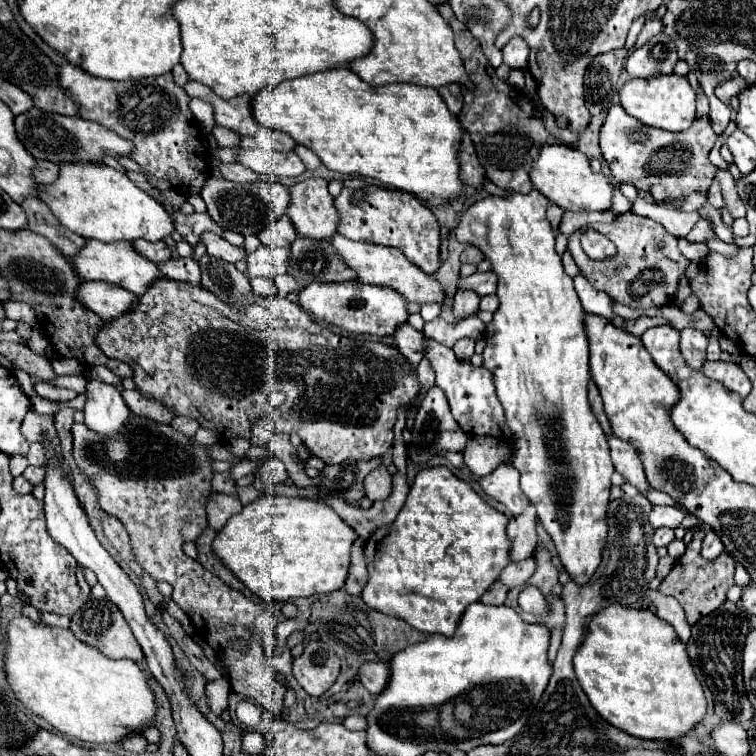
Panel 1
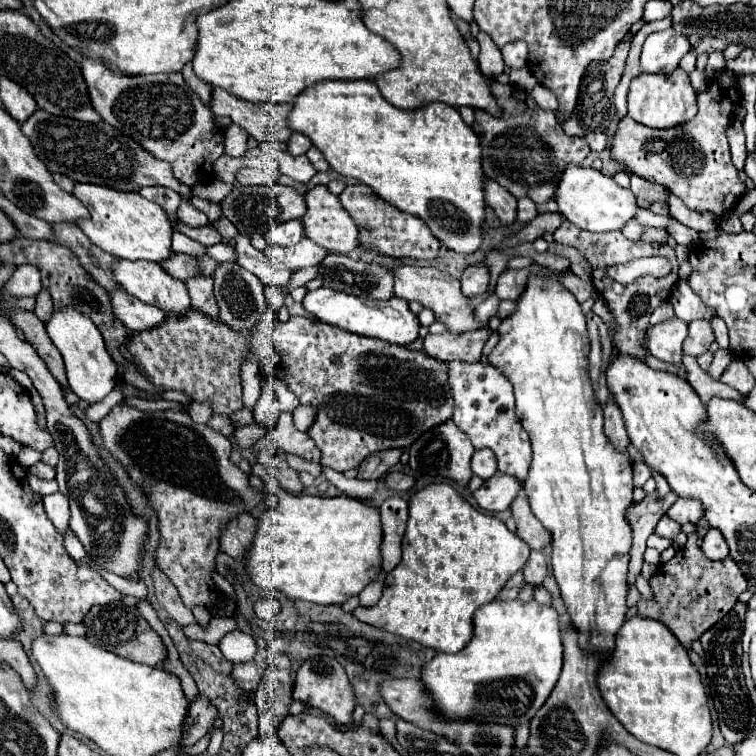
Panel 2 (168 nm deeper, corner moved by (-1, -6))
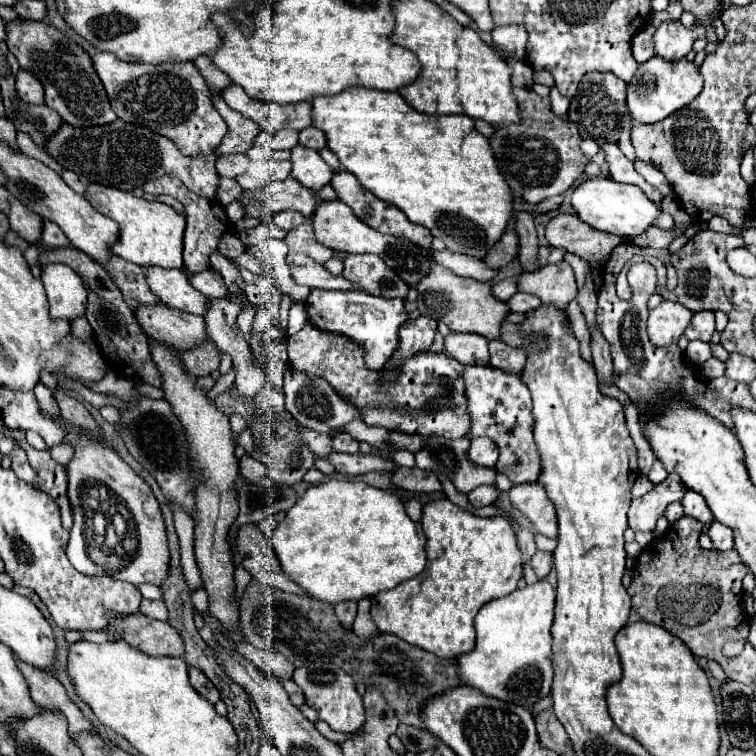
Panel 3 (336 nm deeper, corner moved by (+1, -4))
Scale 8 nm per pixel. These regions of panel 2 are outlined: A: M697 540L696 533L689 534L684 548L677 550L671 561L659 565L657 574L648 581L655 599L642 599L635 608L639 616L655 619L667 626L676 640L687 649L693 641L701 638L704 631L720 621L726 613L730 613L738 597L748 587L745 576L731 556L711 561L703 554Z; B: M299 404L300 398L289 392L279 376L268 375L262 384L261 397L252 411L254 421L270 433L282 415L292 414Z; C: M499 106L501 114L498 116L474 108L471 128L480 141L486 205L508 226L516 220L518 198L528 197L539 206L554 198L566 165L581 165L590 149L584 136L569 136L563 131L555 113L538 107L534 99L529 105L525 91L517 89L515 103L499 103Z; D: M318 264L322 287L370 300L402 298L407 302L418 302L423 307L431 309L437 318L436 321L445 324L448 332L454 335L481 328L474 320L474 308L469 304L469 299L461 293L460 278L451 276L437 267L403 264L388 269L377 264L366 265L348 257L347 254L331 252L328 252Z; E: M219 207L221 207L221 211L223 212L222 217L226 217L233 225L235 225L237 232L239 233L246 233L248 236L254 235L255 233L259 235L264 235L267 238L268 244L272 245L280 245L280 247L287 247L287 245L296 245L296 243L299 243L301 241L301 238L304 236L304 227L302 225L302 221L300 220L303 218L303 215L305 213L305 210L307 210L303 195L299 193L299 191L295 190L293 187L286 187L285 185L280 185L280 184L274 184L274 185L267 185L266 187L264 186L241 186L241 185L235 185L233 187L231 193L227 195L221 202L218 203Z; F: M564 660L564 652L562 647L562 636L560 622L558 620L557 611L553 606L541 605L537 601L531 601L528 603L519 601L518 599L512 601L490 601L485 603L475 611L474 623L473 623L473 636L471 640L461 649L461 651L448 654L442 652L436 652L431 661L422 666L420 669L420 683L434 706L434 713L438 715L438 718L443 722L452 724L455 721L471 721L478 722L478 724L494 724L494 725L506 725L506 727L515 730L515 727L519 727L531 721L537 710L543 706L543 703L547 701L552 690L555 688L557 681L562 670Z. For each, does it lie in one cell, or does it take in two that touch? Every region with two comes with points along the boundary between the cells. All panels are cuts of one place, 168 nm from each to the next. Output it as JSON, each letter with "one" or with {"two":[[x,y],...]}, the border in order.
{"A":"one","B":"one","C":{"two":[[485,177],[492,178],[517,198]]},"D":{"two":[[392,269],[393,283],[393,297]]},"E":{"two":[[299,219],[293,218],[281,222],[273,226],[266,235]]},"F":"one"}

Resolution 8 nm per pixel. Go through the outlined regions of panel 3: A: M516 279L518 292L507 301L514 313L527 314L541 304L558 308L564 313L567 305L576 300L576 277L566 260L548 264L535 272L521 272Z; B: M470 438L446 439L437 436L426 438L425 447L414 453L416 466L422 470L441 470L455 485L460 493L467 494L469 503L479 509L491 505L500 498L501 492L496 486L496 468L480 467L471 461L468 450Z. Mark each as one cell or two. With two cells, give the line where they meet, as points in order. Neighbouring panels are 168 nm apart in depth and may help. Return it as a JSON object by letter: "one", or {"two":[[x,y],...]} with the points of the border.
{"A":{"two":[[518,292],[524,291],[534,294],[542,303]]},"B":{"two":[[495,486],[481,484],[467,494]]}}

